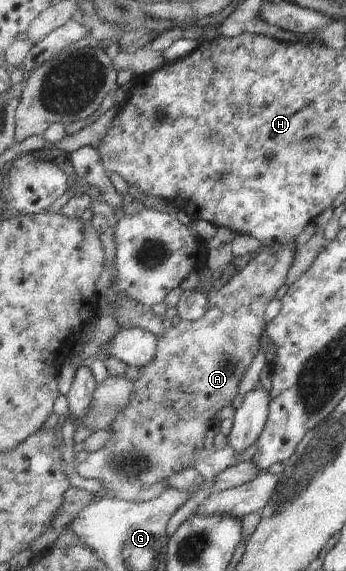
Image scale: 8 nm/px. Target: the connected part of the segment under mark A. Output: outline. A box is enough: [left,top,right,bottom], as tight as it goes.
[75,248,295,502]

